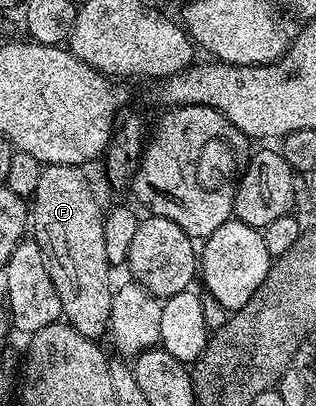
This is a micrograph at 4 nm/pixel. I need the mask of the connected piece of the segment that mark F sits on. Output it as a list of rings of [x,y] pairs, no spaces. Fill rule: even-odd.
[[[43,166],[40,182],[36,184],[36,193],[32,197],[32,238],[38,242],[46,258],[48,273],[52,277],[52,285],[56,285],[65,322],[72,324],[78,333],[97,340],[109,330],[114,287],[110,285],[112,268],[104,253],[104,207],[98,204],[89,181],[82,173],[82,167]]]

